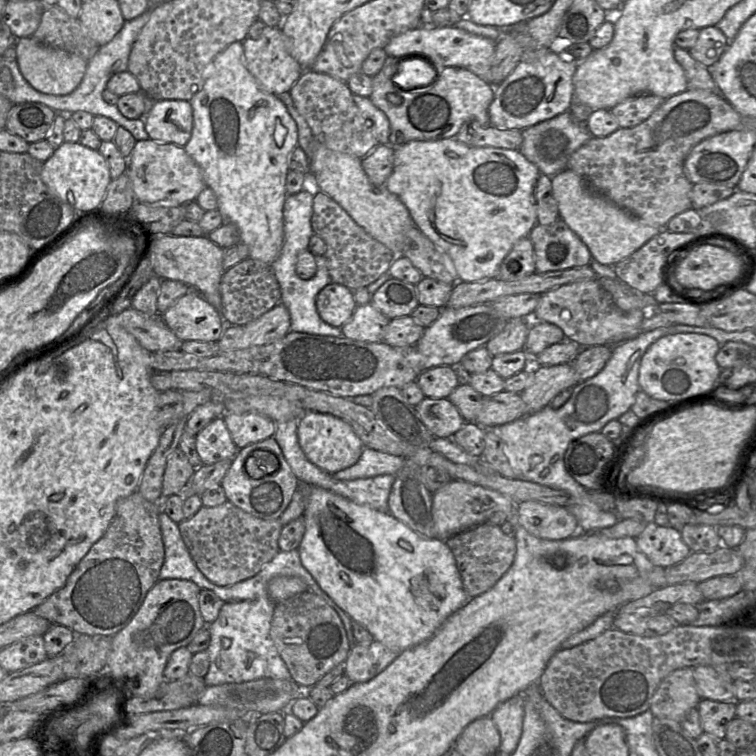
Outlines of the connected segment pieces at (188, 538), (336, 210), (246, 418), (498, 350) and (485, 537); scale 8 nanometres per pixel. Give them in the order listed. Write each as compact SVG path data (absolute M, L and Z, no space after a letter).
M229 501L215 507L202 506L194 516L178 525L196 566L218 586L231 586L253 577L280 551L278 539L283 525L279 519L257 518Z
M315 190L311 225L314 234L326 244L324 256L332 282L344 285L354 291L367 287L382 274L388 272L397 256L385 245L371 237L325 192Z
M254 412L225 413L224 420L233 442L239 449L270 438L276 432L274 421Z
M529 319L509 320L505 328L490 339L485 347L492 357L523 350L530 326Z
M488 522L459 532L445 542L455 557L463 588L470 598L493 587L511 567L516 553L515 538L505 534L500 526Z

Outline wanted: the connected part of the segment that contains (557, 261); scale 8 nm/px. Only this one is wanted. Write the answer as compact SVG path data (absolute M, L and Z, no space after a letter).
M560 218L550 225L536 224L528 237L534 249L535 273L582 267L592 261L588 247Z

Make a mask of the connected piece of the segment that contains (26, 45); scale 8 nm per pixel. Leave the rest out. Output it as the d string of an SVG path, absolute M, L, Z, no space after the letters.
M22 37L16 42L16 60L23 77L40 92L52 95L67 95L82 81L88 61L66 50L37 41L34 37Z

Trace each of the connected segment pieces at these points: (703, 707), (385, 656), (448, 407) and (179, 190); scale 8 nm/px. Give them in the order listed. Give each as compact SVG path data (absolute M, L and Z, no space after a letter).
M701 699L697 708L703 731L716 740L725 738L727 725L736 716L737 702Z
M376 640L369 645L355 643L344 661L344 674L351 683L367 682L391 664L398 654Z
M425 397L415 408L436 438L452 438L465 424L460 411L448 398Z
M153 139L139 140L127 159L127 169L137 202L151 205L185 205L195 201L207 186L201 168L184 147Z

